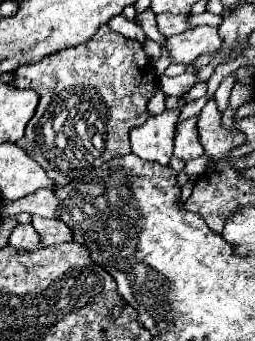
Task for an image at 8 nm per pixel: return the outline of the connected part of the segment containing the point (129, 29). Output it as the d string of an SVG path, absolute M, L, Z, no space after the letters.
M115 16L115 18L111 18L111 20L109 20L109 28L111 28L111 30L117 30L117 32L123 34L123 36L135 38L135 40L139 40L139 42L143 42L143 38L145 38L141 26L139 26L135 20L127 20L125 16Z

